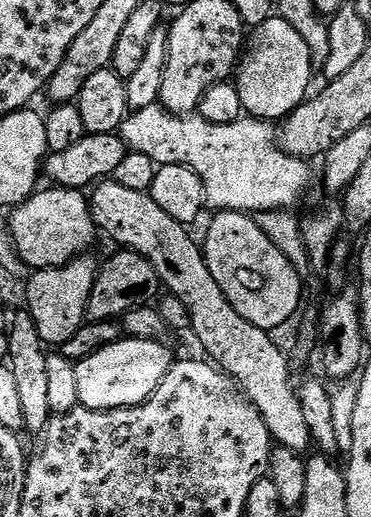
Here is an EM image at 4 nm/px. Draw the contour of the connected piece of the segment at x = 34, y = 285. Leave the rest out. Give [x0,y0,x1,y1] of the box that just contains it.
[27,258,98,346]

